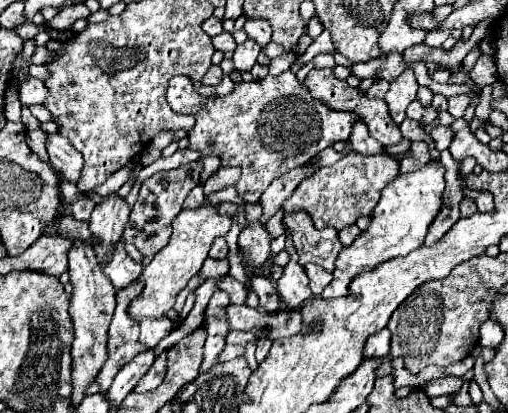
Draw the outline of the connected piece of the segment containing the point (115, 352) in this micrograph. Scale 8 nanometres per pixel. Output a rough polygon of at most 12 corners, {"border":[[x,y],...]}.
{"border":[[141,285],[117,291],[109,327],[107,361],[97,375],[105,397],[117,371],[147,347],[139,325],[127,315]]}

